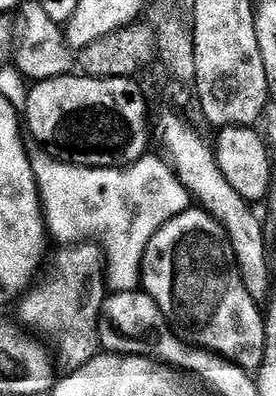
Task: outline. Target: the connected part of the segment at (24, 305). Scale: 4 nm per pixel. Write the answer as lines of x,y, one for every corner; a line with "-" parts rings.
96,242
69,244
56,250
43,265
35,283
19,297
19,323
29,333
47,341
64,370
75,370
101,351
100,320
106,297
106,257
103,247

